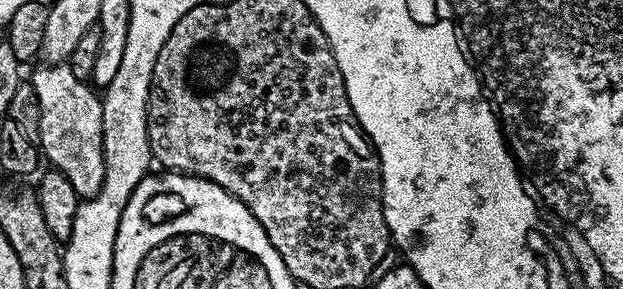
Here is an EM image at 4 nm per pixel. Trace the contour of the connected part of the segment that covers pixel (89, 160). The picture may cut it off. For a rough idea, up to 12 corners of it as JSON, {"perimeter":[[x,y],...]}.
{"perimeter":[[68,63],[31,76],[44,159],[103,186],[102,97]]}

